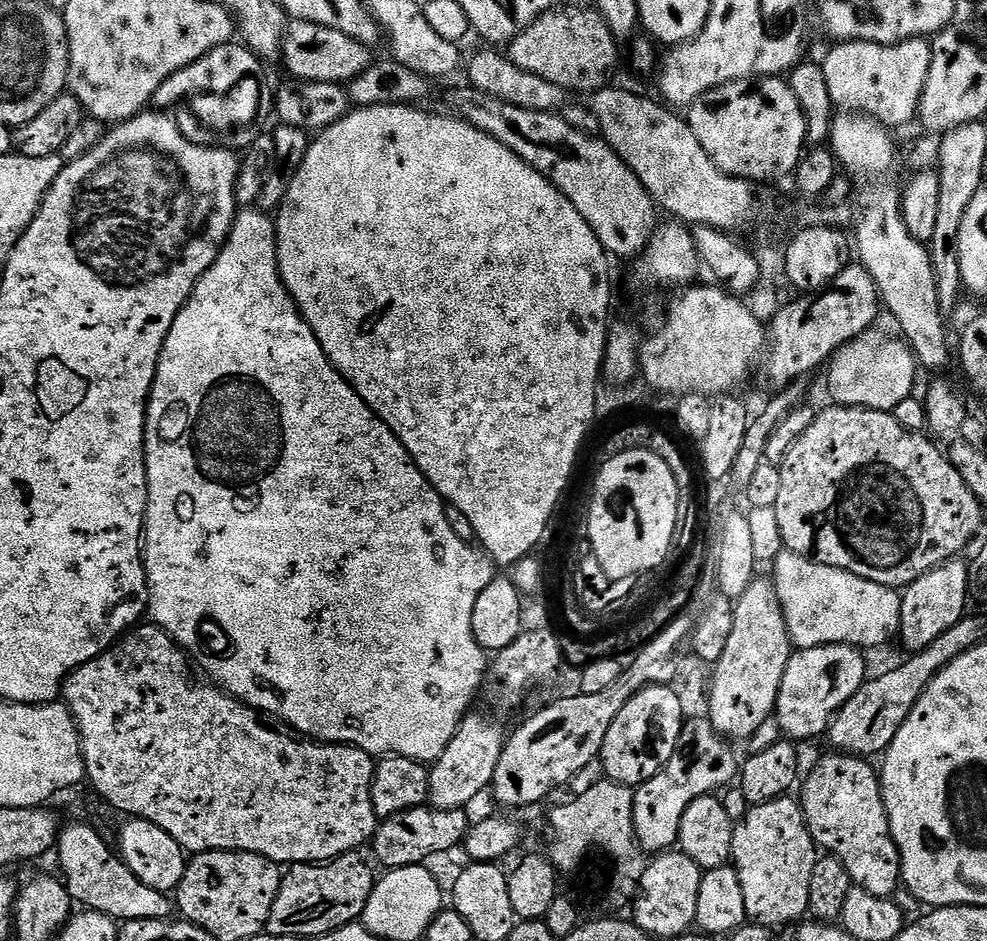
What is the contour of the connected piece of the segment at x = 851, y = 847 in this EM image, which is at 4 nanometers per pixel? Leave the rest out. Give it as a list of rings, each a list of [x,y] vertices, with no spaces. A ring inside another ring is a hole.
[[[832,753],[834,754],[824,757],[818,766],[811,769],[816,777],[809,784],[809,807],[802,810],[805,825],[816,846],[824,844],[846,854],[848,875],[857,885],[861,884],[872,896],[888,898],[893,885],[886,882],[886,878],[892,876],[892,880],[896,880],[896,852],[892,852],[894,844],[890,842],[889,836],[884,836],[884,816],[880,816],[880,799],[876,800],[878,782],[872,784],[874,772],[871,763],[863,764],[863,759],[852,754]]]

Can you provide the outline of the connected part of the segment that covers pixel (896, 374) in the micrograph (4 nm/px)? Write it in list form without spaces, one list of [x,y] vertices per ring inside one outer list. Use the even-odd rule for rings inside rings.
[[[882,330],[859,334],[843,344],[831,355],[827,368],[828,390],[835,405],[866,408],[872,404],[872,407],[882,406],[882,411],[891,413],[911,396],[920,371],[911,345],[903,339],[886,336]]]

